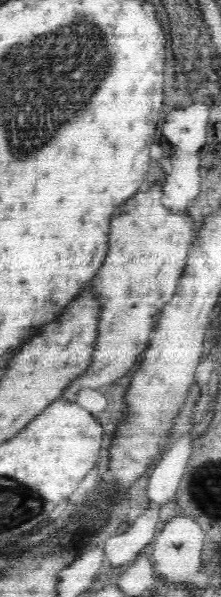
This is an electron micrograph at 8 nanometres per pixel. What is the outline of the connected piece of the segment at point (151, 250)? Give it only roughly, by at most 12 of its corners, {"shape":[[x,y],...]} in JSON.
{"shape":[[161,189],[121,203],[93,279],[100,390],[137,363],[187,265],[193,219]]}

